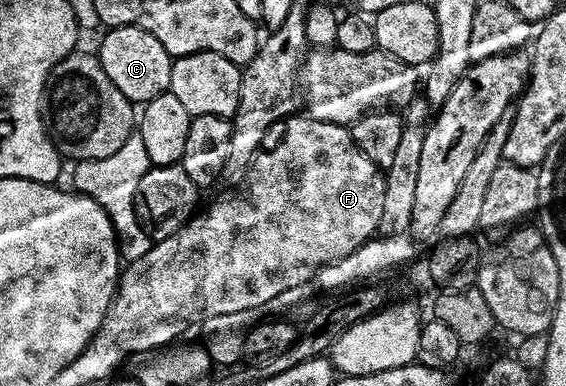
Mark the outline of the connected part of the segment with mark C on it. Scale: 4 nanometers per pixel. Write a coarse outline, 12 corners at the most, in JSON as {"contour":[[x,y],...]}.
{"contour":[[135,25],[107,28],[104,75],[131,103],[167,92],[171,55]]}

